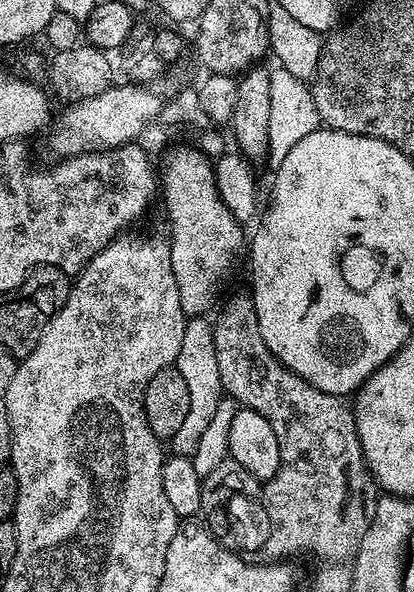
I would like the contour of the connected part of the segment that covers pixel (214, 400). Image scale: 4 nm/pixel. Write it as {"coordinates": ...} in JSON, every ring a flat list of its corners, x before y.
{"coordinates":[[203,316,189,318,186,322,183,342,180,347,180,352,174,364,175,369,180,371,180,375,184,378,184,383,187,384,189,395,189,409,187,418,184,419,183,426,177,431,170,442,171,449,177,456,193,456,200,441,200,437,204,435,205,428,212,423,212,418,216,415,216,410,219,404,224,400,224,390,220,383,220,369,217,366,216,345,213,324]]}

